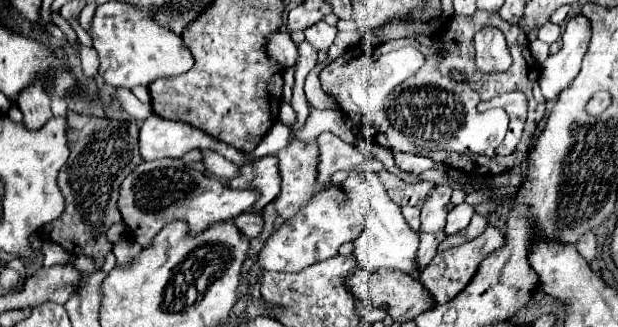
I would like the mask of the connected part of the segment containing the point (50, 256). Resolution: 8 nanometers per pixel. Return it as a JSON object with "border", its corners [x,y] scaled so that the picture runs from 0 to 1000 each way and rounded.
{"border":[[[73,737],[66,755],[70,774],[70,810],[92,810],[92,804],[108,804],[112,798],[112,774],[99,755],[92,755],[92,743],[86,737]]]}

